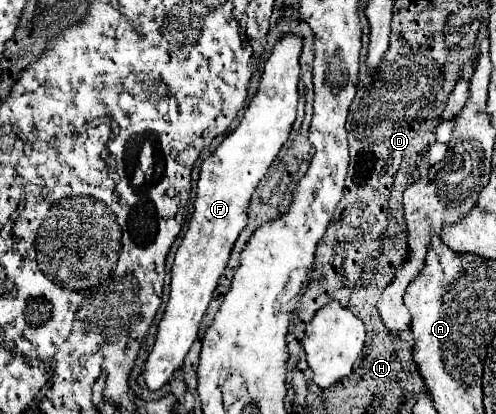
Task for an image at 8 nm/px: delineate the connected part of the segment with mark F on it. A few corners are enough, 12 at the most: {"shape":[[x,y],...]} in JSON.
{"shape":[[283,34],[243,120],[201,164],[137,384],[183,366],[291,134],[303,40]]}

